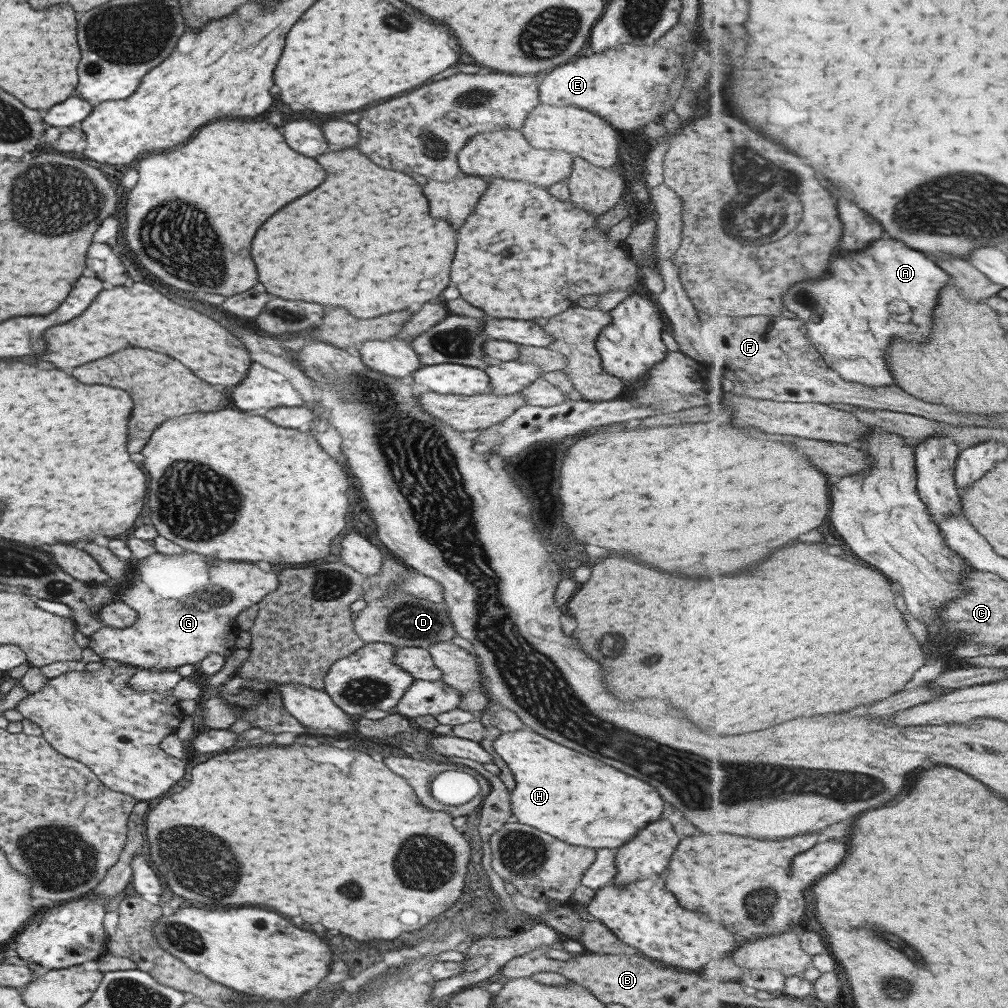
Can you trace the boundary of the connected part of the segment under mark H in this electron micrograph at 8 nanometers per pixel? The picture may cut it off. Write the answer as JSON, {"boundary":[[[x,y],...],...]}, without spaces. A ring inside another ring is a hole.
{"boundary":[[[523,728],[513,732],[501,732],[501,734],[497,735],[497,738],[493,740],[491,747],[496,754],[501,757],[501,760],[507,764],[511,774],[513,774],[513,782],[515,782],[515,786],[513,786],[511,796],[509,796],[509,802],[511,802],[510,815],[517,818],[519,824],[533,826],[533,828],[537,828],[539,832],[548,834],[549,836],[566,842],[567,844],[593,849],[607,848],[616,850],[621,844],[624,845],[628,840],[631,840],[631,838],[633,838],[643,826],[647,826],[649,822],[659,820],[659,814],[663,812],[664,800],[659,800],[659,794],[657,794],[649,784],[645,784],[645,782],[641,782],[641,780],[637,780],[637,778],[631,778],[631,776],[627,776],[627,774],[623,774],[623,772],[619,772],[619,770],[615,770],[615,768],[611,768],[611,766],[607,766],[607,764],[603,764],[603,762],[599,762],[599,760],[593,760],[593,758],[583,756],[583,754],[577,754],[577,752],[565,748],[565,746],[559,746],[559,744],[555,744],[555,742],[547,740],[547,738],[543,738],[543,736],[533,732],[529,728]]]}

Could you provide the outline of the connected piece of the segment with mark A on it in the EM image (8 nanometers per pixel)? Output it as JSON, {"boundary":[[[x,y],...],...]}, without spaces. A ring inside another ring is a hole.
{"boundary":[[[875,240],[865,250],[852,253],[837,247],[834,255],[829,276],[796,282],[787,291],[784,302],[807,323],[810,341],[844,379],[877,388],[891,386],[895,378],[885,358],[889,344],[897,336],[909,342],[929,340],[927,336],[933,334],[931,314],[937,306],[935,300],[939,298],[939,290],[947,286],[953,276],[901,240]],[[891,310],[897,310],[895,318]],[[901,310],[913,310],[913,318],[905,322],[907,318]]]}

